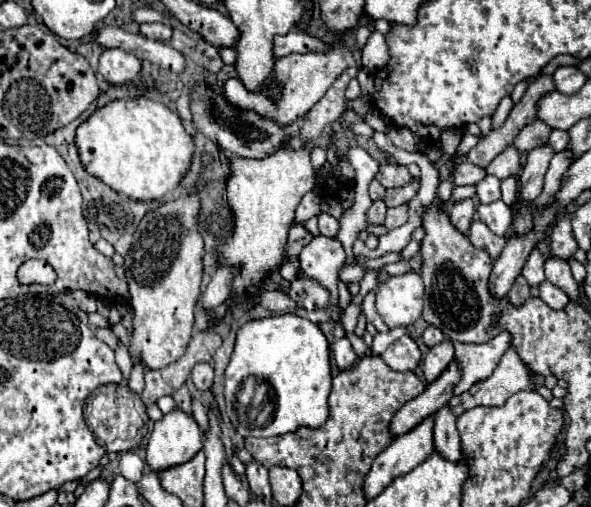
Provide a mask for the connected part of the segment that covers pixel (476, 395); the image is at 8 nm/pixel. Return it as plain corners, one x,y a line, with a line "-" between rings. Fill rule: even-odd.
510,347
502,355
498,367
494,369
494,373
488,379
476,383
470,391
462,393
460,397
452,397
448,405
452,407
454,415
460,415
476,405
486,405
486,407
504,405
506,399
518,391
536,391
544,399
548,399
548,401
552,399
550,389
534,383
534,379
528,373
528,367
522,363
516,349

